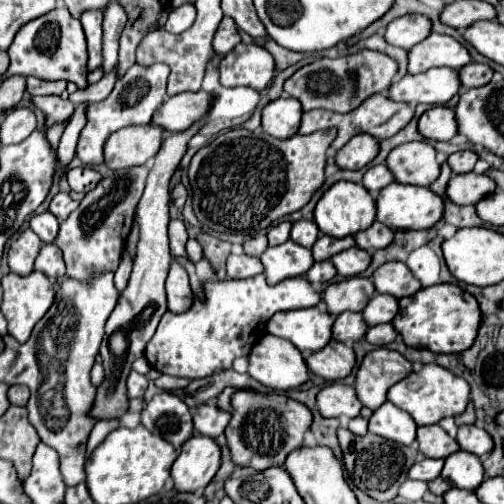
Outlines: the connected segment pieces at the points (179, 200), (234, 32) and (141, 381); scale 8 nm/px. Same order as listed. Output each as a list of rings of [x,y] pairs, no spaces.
[[[178,184],[178,186],[174,186],[174,188],[172,188],[172,204],[174,204],[178,210],[182,210],[182,208],[184,208],[186,198],[188,198],[188,192],[186,192],[184,184]]]
[[[222,18],[218,32],[214,36],[214,50],[216,54],[226,54],[230,52],[236,44],[240,44],[240,34],[236,24],[230,18]]]
[[[130,372],[128,376],[128,396],[130,398],[142,398],[142,394],[148,388],[148,376],[142,376],[138,372]]]

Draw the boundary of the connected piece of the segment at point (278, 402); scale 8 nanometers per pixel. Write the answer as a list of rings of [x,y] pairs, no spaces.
[[[224,390],[218,396],[220,408],[232,414],[226,426],[226,440],[232,452],[232,460],[238,466],[250,466],[254,470],[266,470],[282,466],[288,452],[304,446],[304,434],[312,426],[312,412],[304,404],[284,394],[260,394],[254,390]]]

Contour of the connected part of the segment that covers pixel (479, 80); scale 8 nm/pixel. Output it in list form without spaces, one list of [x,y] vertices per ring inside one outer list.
[[[472,62],[464,68],[460,68],[460,80],[462,80],[462,86],[466,86],[466,88],[484,86],[492,80],[492,76],[494,76],[494,70],[488,64]]]

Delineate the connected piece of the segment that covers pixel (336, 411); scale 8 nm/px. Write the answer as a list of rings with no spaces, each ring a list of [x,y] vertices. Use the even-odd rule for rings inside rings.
[[[330,384],[318,394],[318,410],[324,418],[338,418],[338,416],[356,418],[360,416],[362,408],[364,406],[356,396],[354,386]]]

